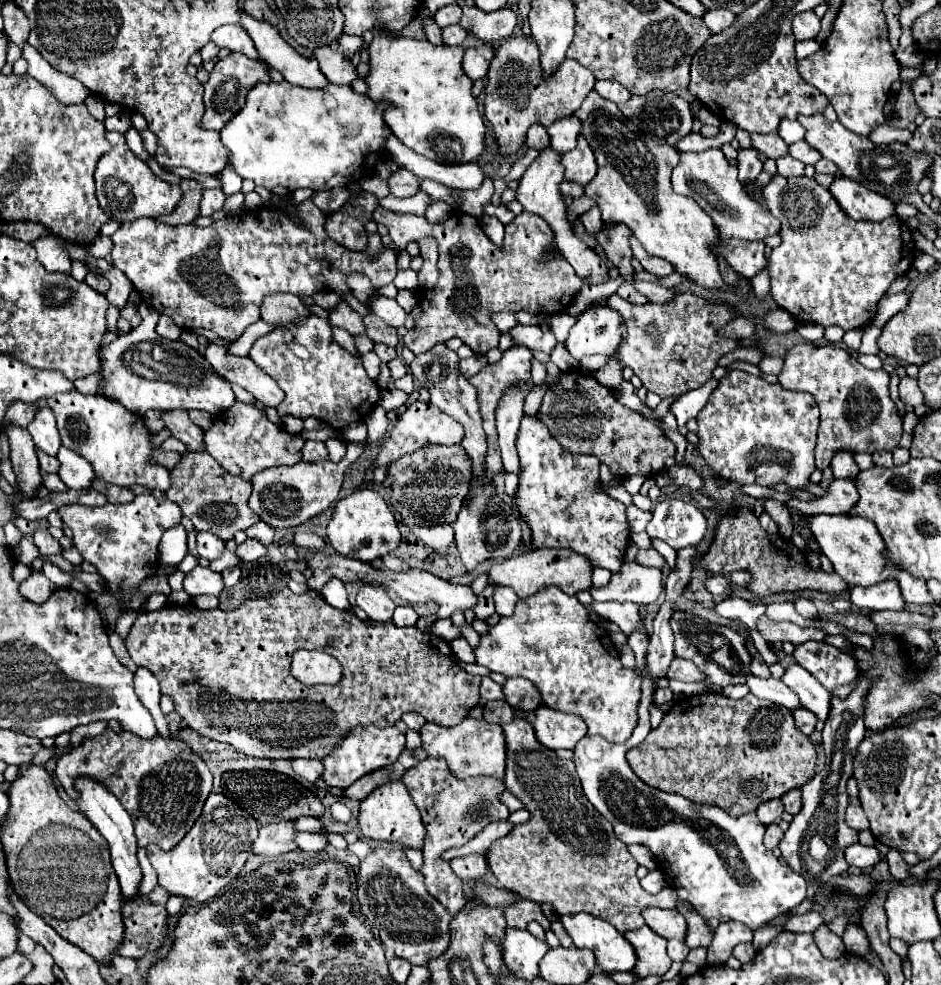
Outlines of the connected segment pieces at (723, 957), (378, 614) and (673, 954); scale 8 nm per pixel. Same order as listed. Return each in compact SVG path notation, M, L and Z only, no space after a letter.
M727 920L721 922L719 928L715 930L713 942L707 950L707 962L709 964L725 964L731 956L731 950L741 944L741 942L751 942L753 940L753 932L749 930L749 926L735 922L735 920Z
M361 586L357 594L357 606L375 622L387 622L393 616L395 602L389 598L387 590L381 586Z
M671 940L669 946L667 946L667 954L671 960L675 962L683 962L689 954L689 948L685 946L685 942L679 942L679 940Z

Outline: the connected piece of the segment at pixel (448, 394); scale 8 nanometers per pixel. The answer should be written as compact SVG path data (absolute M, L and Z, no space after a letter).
M439 342L431 350L423 352L409 364L413 376L419 380L423 388L429 390L431 402L441 408L445 414L453 416L461 426L465 428L465 438L461 446L467 450L473 462L473 480L479 480L483 474L483 458L487 452L487 442L485 442L485 432L481 428L481 414L479 414L479 404L477 404L477 390L469 384L469 380L459 372L459 356L455 350L447 348L447 344Z

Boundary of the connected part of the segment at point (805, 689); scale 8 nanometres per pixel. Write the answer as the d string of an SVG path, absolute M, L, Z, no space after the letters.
M791 664L781 676L781 682L789 686L799 696L801 704L807 710L815 712L819 720L827 720L831 692L827 692L805 668L801 668L799 664Z

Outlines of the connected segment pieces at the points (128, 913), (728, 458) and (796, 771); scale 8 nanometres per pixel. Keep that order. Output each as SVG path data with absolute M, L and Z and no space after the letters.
M155 886L149 894L139 896L137 900L129 900L123 902L123 922L125 922L125 938L123 938L123 946L117 950L121 956L129 956L129 958L143 958L147 954L157 954L157 950L165 944L167 938L167 900L169 900L169 892L161 890L159 886Z
M731 370L725 378L719 380L719 386L713 390L709 402L697 416L697 434L699 434L699 454L705 462L725 480L737 484L759 484L775 486L785 484L791 492L803 490L811 484L811 472L815 466L815 440L819 426L817 402L809 392L785 390L779 384L769 384L759 376L751 376L743 370Z
M723 694L687 696L671 706L661 724L649 736L627 752L631 770L651 788L673 792L689 798L695 804L713 804L727 814L741 816L755 812L755 808L773 798L781 798L791 788L801 788L815 774L815 746L795 726L789 708L765 702L753 694L741 700L731 700Z

